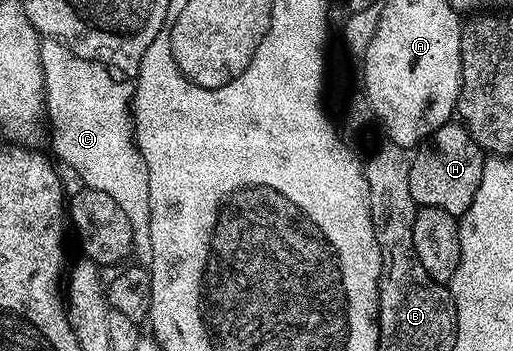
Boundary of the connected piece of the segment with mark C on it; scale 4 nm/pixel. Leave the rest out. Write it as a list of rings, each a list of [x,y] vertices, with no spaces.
[[[43,39],[39,42],[41,71],[43,72],[43,97],[47,101],[46,124],[49,126],[49,149],[60,157],[69,168],[75,169],[82,184],[98,191],[105,191],[125,211],[132,224],[133,253],[140,262],[151,259],[151,236],[149,235],[149,171],[145,159],[135,144],[133,128],[133,89],[126,80],[120,79],[108,66],[77,56],[59,41]]]

